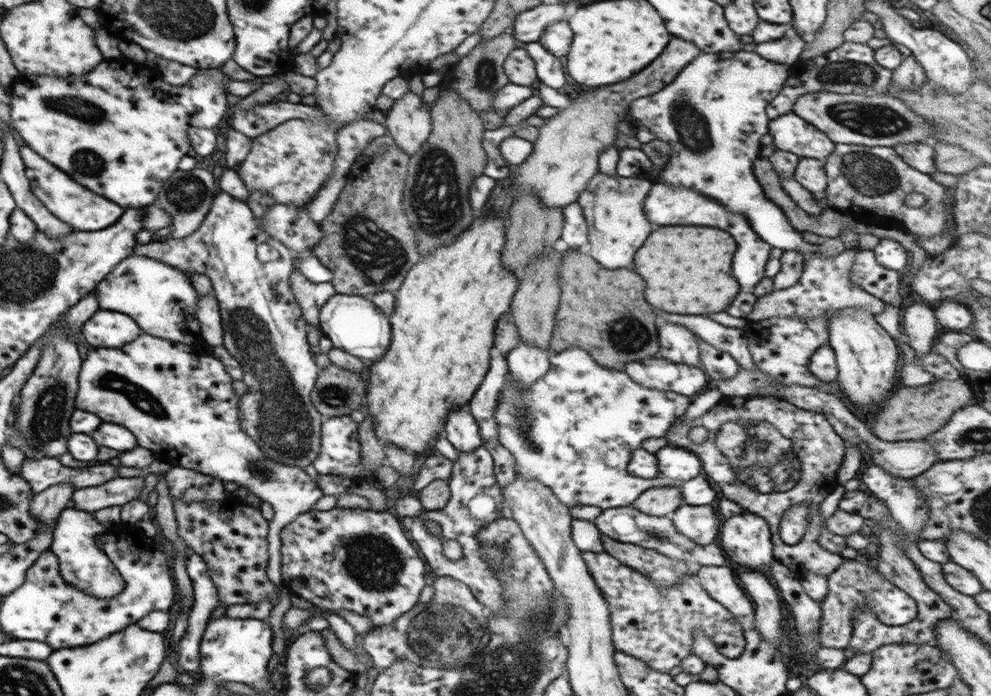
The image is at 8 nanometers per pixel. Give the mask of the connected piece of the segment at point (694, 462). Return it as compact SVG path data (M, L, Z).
M667 445L654 454L659 472L671 480L683 482L700 475L700 461L683 448Z

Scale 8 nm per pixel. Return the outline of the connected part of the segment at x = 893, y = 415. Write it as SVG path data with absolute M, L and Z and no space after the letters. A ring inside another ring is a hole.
M933 378L933 382L917 388L897 388L897 392L887 400L883 410L874 417L871 432L885 442L899 442L927 438L931 432L939 430L949 416L968 404L975 403L975 396L968 383L961 378L943 380Z

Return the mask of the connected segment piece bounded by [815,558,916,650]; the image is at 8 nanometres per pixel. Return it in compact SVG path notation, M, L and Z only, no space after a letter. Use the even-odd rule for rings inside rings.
M845 559L831 575L827 576L827 594L821 601L822 612L818 622L820 647L846 649L852 635L852 612L855 609L871 609L876 617L889 626L901 626L916 617L916 604L905 592L885 581L874 569L854 559Z

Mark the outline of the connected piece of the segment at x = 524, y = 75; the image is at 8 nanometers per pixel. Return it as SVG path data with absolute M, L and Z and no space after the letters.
M518 45L504 58L503 72L511 84L534 86L537 75L534 71L534 62L529 58L522 45Z

